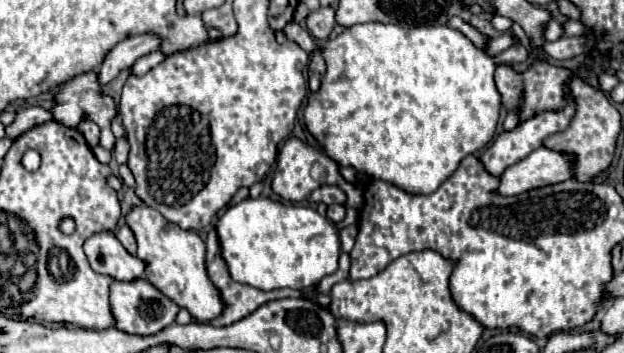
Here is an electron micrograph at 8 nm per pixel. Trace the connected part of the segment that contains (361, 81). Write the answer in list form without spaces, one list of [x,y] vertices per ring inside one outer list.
[[[381,22],[349,26],[319,50],[327,62],[327,72],[319,92],[311,94],[309,106],[305,108],[309,132],[337,164],[365,172],[369,178],[389,180],[417,194],[435,192],[467,154],[477,152],[493,138],[501,110],[501,94],[495,86],[493,72],[497,64],[511,62],[509,56],[515,56],[515,62],[529,60],[523,44],[511,46],[505,54],[489,56],[449,26],[417,26],[405,30],[397,24]]]

